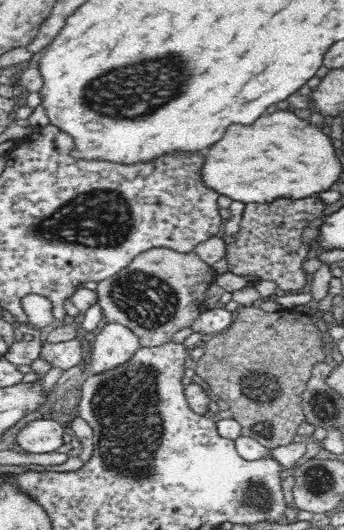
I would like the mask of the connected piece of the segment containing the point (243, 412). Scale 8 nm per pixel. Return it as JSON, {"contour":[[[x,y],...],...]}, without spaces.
{"contour":[[[254,306],[239,307],[231,325],[202,345],[204,353],[196,361],[196,374],[213,389],[213,393],[228,402],[229,415],[241,424],[241,436],[259,441],[268,450],[297,441],[296,429],[301,420],[305,420],[301,403],[307,380],[313,365],[324,362],[326,355],[325,343],[313,324],[313,317],[297,309],[265,312]]]}

